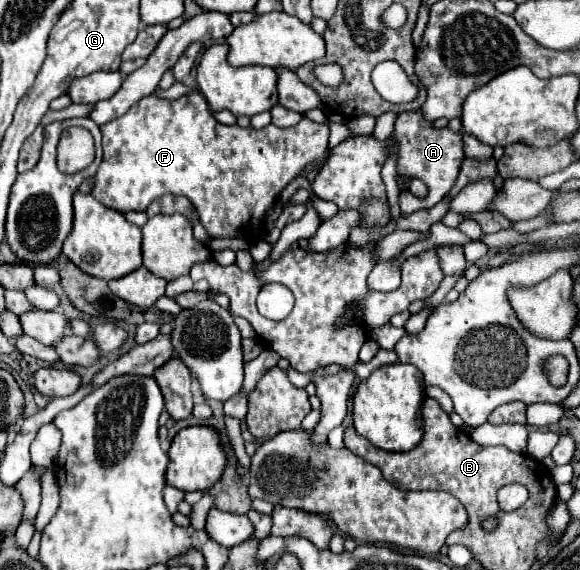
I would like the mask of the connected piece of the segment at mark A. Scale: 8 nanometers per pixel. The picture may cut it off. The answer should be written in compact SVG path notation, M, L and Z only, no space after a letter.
M404 112L398 116L398 120L394 124L392 140L394 140L394 146L386 146L386 152L388 152L388 156L392 156L396 150L398 174L408 176L408 178L420 178L428 186L428 196L424 196L424 198L418 198L410 191L400 193L398 204L400 204L402 214L412 214L416 210L432 208L434 204L440 202L442 196L446 196L446 192L454 186L454 182L458 178L460 164L464 162L462 134L450 132L448 128L442 128L442 130L432 128L432 124L426 122L420 112Z

